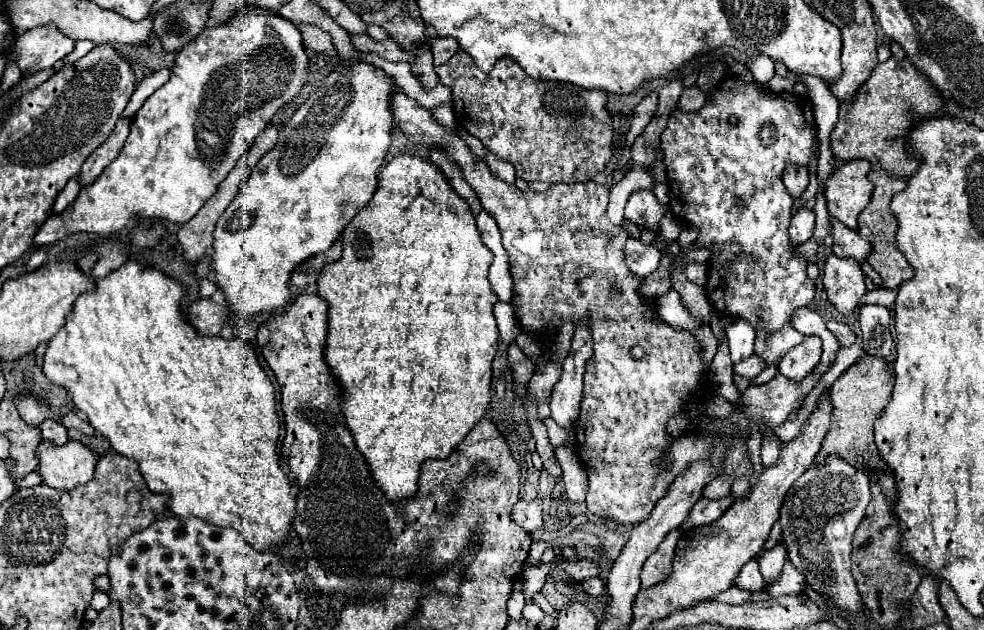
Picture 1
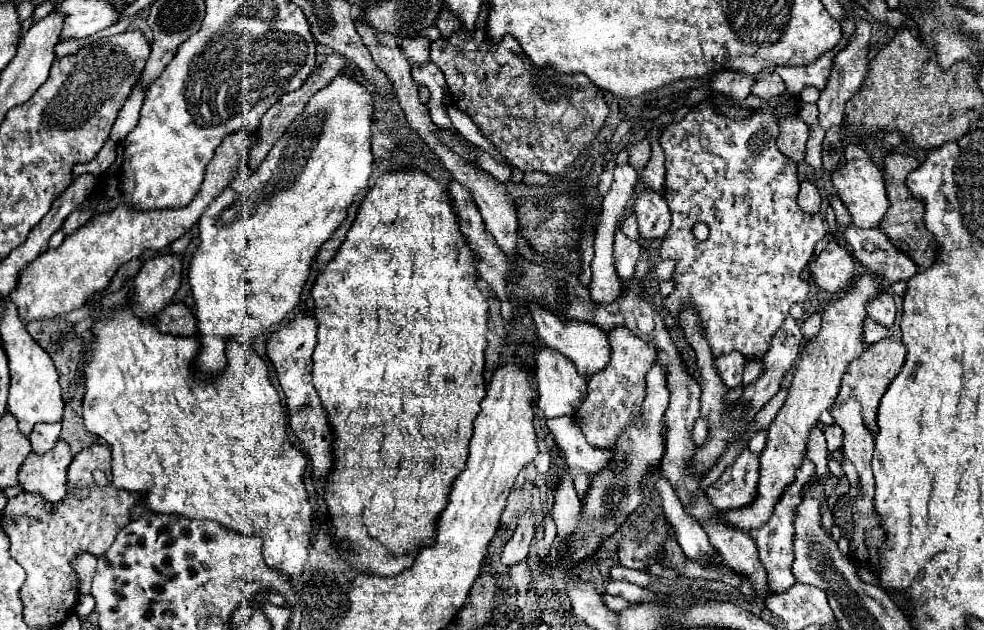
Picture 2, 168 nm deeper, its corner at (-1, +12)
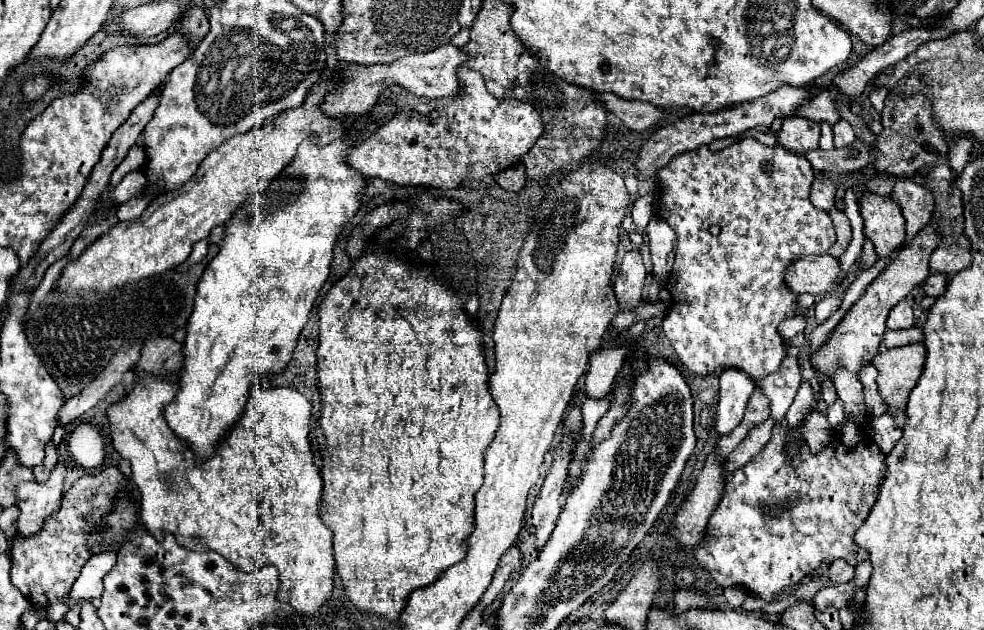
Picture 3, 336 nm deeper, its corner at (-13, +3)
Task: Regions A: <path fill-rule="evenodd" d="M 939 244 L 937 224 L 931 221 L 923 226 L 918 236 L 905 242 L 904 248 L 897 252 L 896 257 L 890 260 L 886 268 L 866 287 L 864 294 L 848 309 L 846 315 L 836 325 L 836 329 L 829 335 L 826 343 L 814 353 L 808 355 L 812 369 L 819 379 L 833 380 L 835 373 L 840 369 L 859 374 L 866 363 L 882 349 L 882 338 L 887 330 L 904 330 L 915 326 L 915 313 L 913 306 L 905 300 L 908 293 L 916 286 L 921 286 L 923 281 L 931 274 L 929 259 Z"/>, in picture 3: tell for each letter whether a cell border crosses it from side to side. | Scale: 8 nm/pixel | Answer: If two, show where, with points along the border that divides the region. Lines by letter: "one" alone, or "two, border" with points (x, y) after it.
A: two, border (904, 300), (902, 299), (887, 315), (885, 321), (887, 329)

